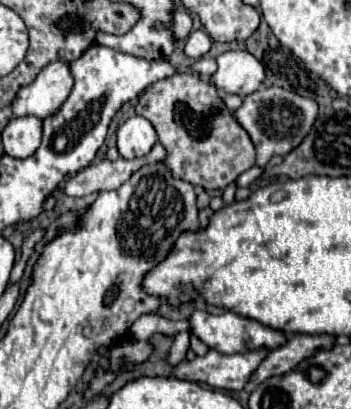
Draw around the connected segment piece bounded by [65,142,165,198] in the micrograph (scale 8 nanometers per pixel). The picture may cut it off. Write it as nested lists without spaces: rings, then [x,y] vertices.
[[[157,142],[155,148],[151,150],[151,154],[147,154],[147,158],[137,158],[137,160],[119,158],[115,162],[103,160],[99,164],[91,164],[91,166],[79,170],[75,176],[71,176],[65,182],[65,194],[73,196],[73,198],[81,198],[81,196],[87,196],[93,192],[117,190],[121,184],[125,184],[131,178],[133,172],[137,172],[139,168],[143,168],[147,164],[163,162],[163,158],[165,158],[165,150]]]

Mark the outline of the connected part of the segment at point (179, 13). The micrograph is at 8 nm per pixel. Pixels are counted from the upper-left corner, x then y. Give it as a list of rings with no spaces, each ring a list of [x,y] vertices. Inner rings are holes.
[[[177,8],[175,10],[175,38],[179,38],[179,42],[181,42],[191,34],[191,30],[193,30],[193,20],[191,20],[189,12],[183,8]]]

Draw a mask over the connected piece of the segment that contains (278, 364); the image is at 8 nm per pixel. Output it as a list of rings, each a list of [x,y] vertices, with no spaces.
[[[293,334],[289,336],[287,344],[281,348],[275,348],[267,354],[267,358],[259,364],[259,368],[253,372],[251,382],[261,384],[271,376],[281,376],[289,370],[293,370],[303,358],[315,354],[317,348],[331,348],[333,336],[309,336],[309,334]]]

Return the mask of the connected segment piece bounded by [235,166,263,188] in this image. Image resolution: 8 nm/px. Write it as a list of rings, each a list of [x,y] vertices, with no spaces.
[[[254,166],[253,168],[247,170],[241,174],[235,181],[237,188],[239,187],[249,187],[256,179],[262,175],[263,170]]]

